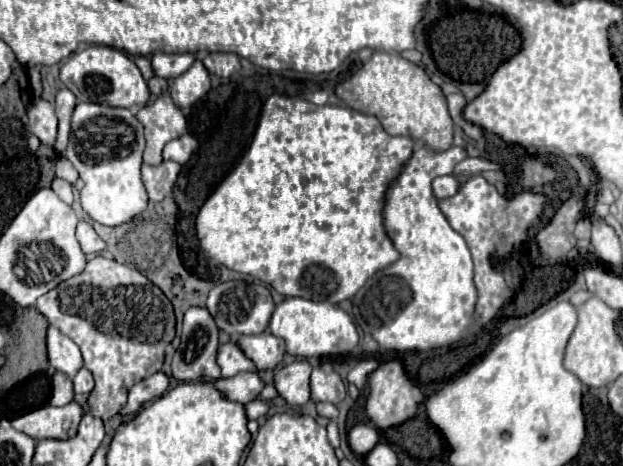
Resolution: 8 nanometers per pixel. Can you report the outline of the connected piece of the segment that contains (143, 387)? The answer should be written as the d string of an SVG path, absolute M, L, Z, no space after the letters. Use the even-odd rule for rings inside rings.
M156 372L156 374L152 374L150 378L138 382L138 384L130 390L130 394L128 394L128 402L126 402L126 406L124 406L124 412L134 414L134 412L140 410L140 406L142 406L144 402L148 402L148 400L152 400L152 398L160 398L160 396L166 392L168 382L170 382L170 380L168 380L168 376L166 376L164 372Z

